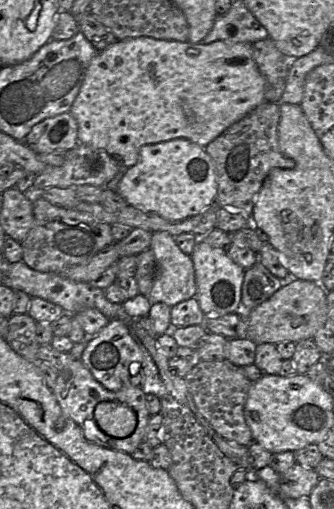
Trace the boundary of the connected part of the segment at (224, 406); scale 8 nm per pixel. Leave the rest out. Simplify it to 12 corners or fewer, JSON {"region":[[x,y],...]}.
{"region":[[229,360],[200,361],[184,378],[200,414],[249,447],[252,382]]}

